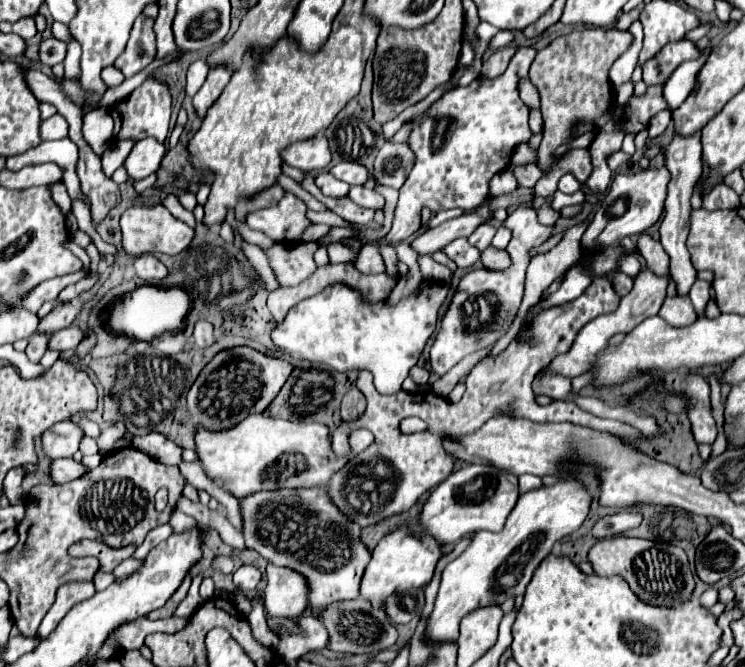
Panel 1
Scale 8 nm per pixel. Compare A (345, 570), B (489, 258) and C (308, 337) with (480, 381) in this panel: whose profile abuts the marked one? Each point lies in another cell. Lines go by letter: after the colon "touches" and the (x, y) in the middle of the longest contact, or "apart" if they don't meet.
A: touches (338, 509)
B: apart
C: touches (375, 385)

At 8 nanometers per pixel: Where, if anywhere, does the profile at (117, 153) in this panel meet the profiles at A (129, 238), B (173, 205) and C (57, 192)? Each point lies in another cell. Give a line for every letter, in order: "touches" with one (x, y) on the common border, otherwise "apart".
A: apart
B: apart
C: apart

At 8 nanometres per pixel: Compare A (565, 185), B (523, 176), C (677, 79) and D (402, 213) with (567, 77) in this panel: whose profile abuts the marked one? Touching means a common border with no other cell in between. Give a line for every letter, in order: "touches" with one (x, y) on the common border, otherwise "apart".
A: touches (569, 174)
B: touches (540, 176)
C: apart
D: touches (526, 78)

